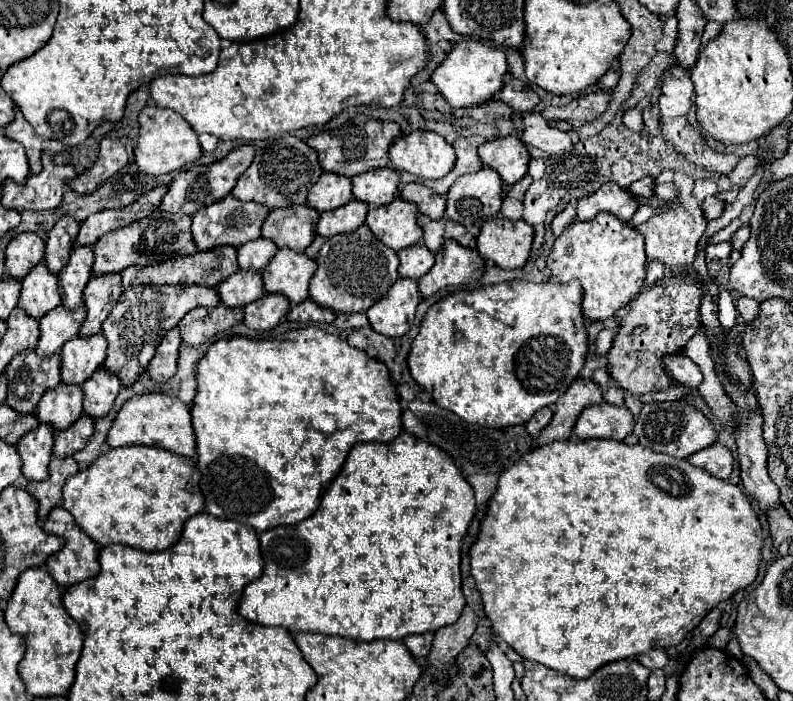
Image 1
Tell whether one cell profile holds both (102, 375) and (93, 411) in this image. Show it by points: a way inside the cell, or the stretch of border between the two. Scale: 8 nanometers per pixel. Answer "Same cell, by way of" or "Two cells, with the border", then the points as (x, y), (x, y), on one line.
Same cell, by way of (102, 406)

